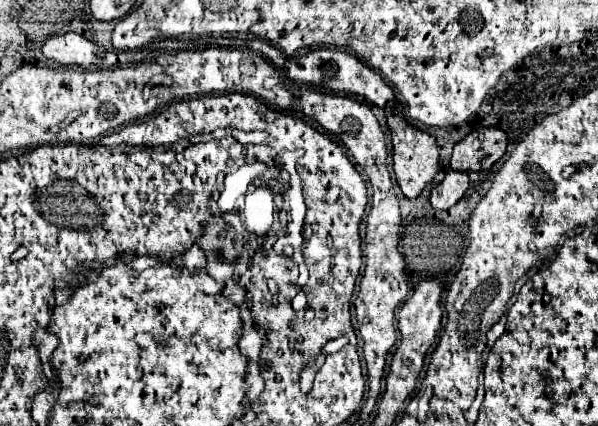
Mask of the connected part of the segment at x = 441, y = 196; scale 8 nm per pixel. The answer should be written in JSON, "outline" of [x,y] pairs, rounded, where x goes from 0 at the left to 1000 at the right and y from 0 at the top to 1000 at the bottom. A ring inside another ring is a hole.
{"outline":[[[754,401],[721,448],[721,481],[727,491],[751,491],[778,458],[781,439],[784,439],[784,411],[771,401]]]}

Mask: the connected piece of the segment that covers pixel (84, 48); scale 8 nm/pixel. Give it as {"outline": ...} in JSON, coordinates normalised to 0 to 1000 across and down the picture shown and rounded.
{"outline":[[[112,77],[112,82],[79,92],[72,106],[72,129],[99,143],[102,153],[129,153],[142,162],[166,148],[172,148],[176,157],[186,157],[199,143],[192,124],[182,124],[176,115],[166,129],[166,106],[159,106],[156,96],[129,77]]]}

